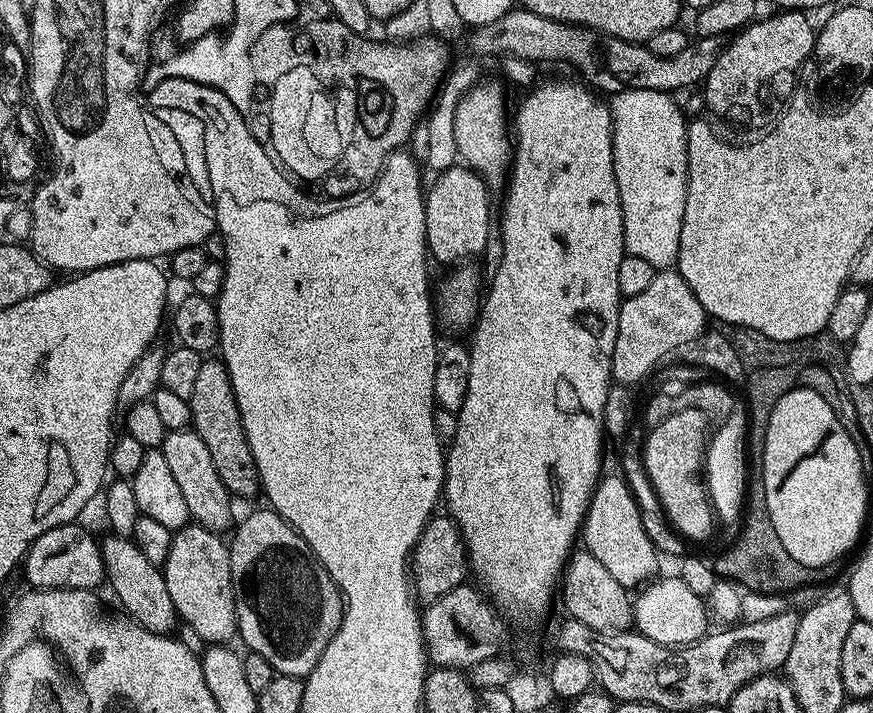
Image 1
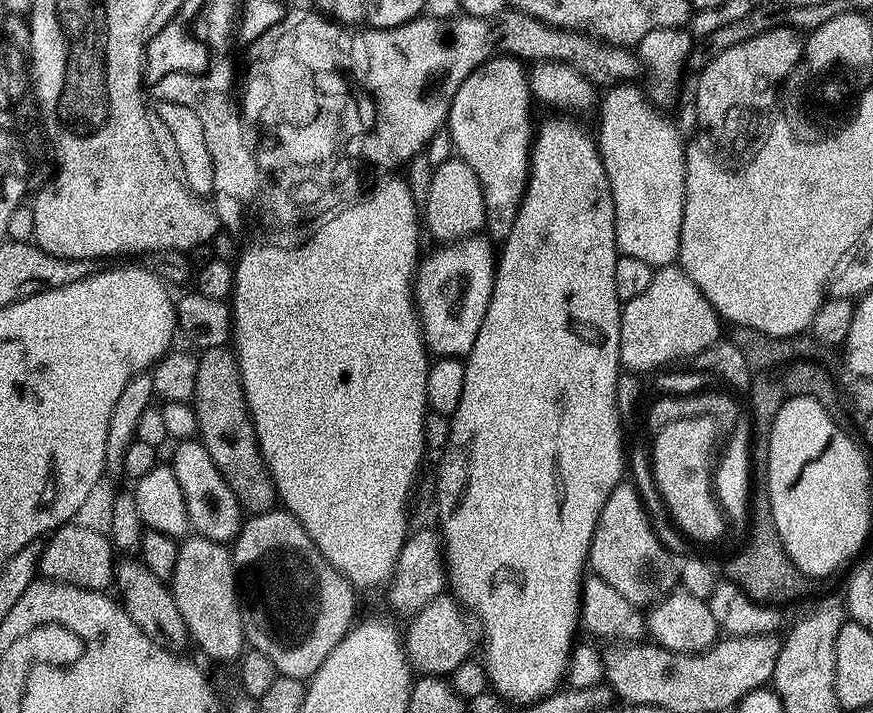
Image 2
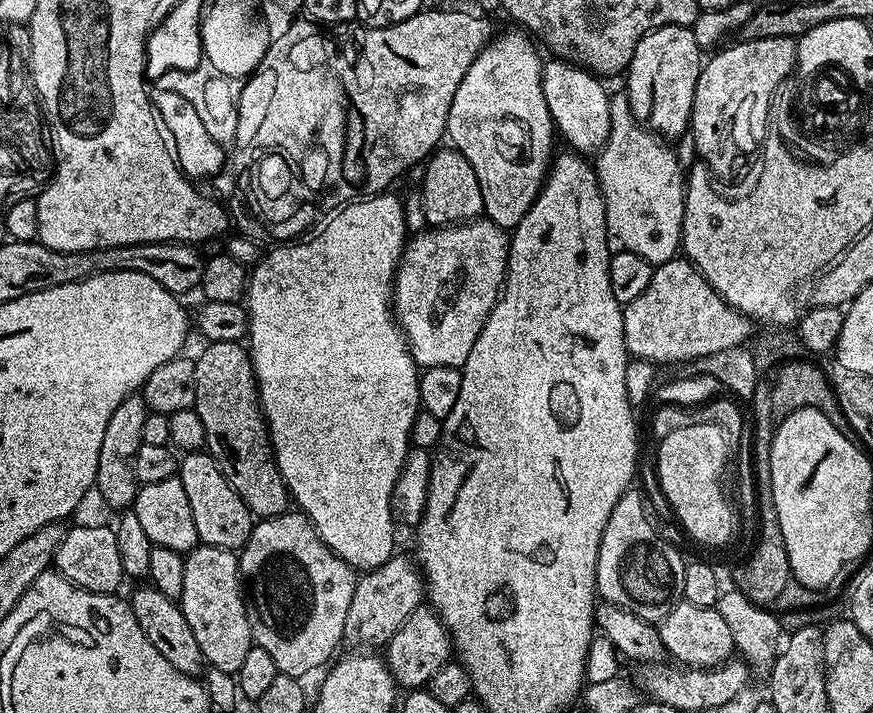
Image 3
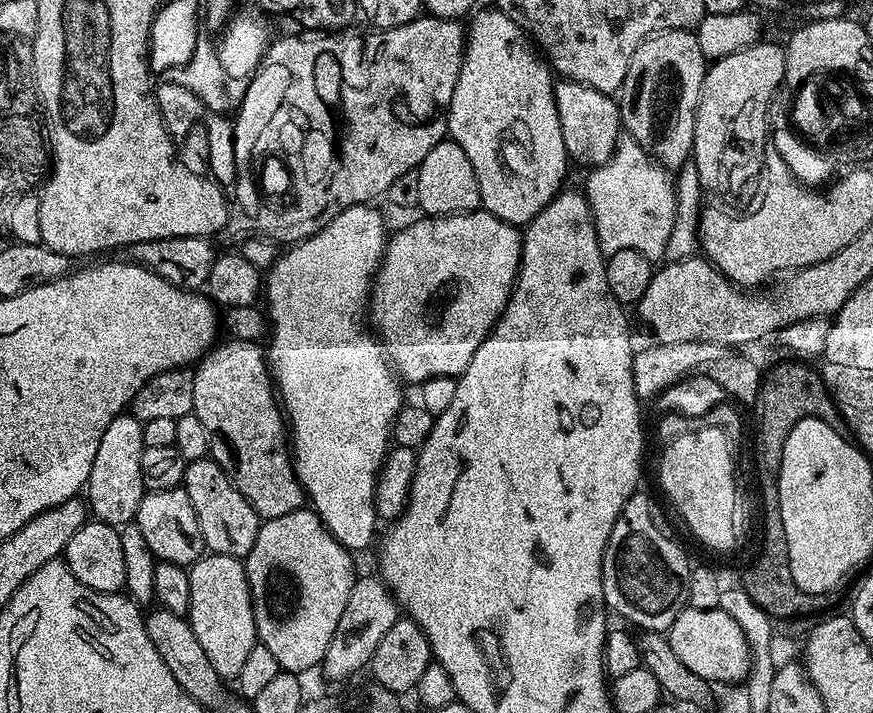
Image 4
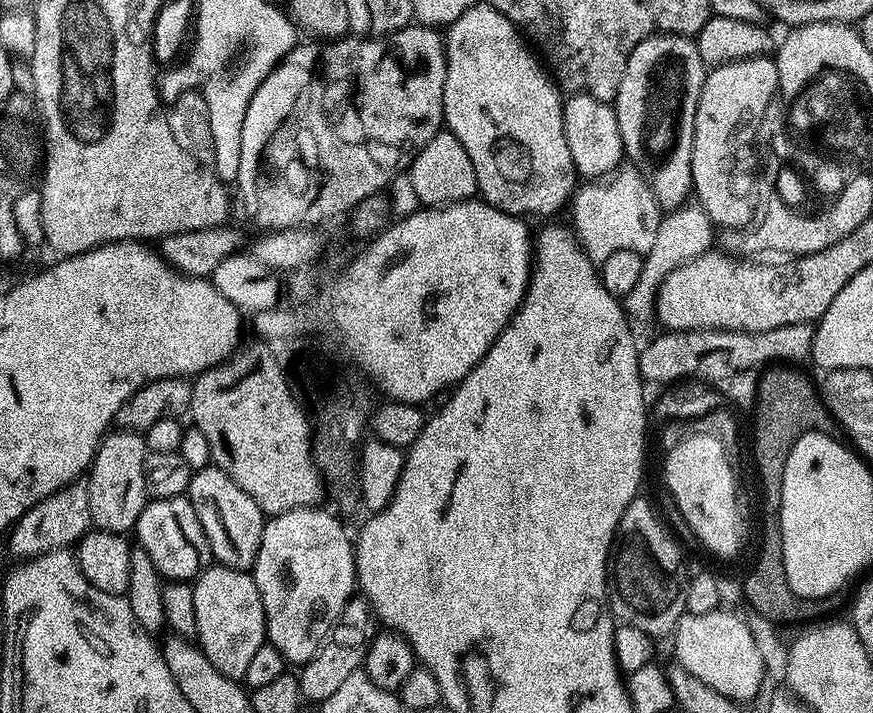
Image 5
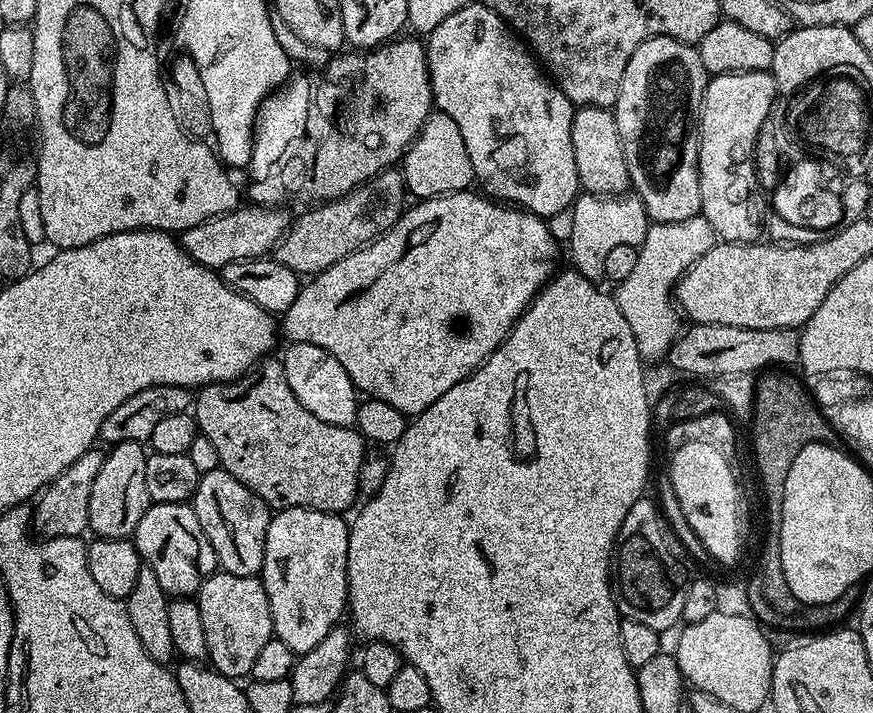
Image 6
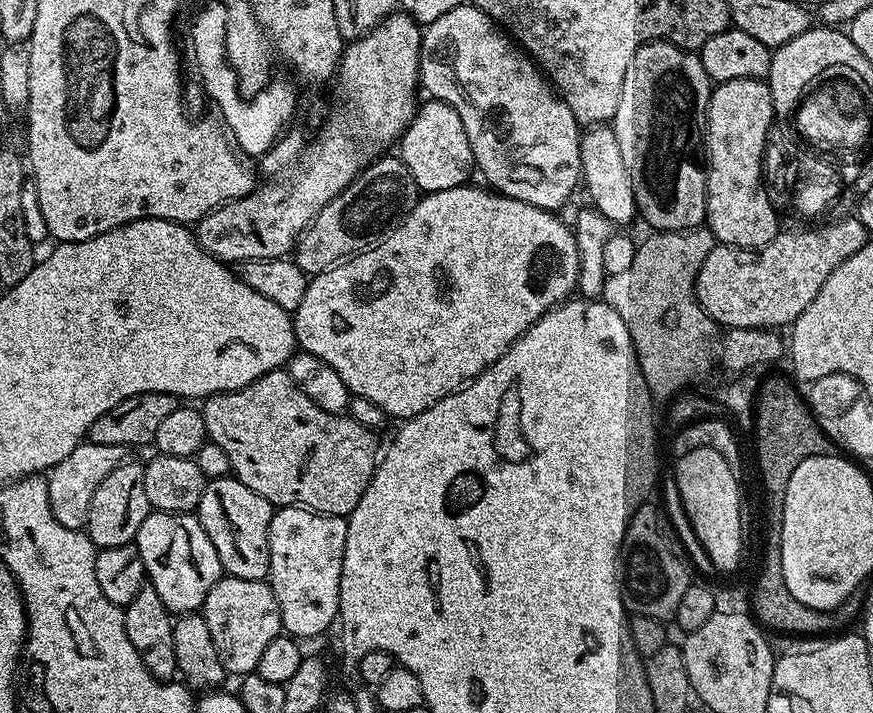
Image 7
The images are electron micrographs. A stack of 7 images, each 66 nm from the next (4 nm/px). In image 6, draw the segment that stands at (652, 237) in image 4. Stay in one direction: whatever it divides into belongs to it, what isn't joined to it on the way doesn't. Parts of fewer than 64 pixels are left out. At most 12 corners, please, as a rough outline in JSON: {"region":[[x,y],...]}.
{"region":[[635,194],[577,195],[571,267],[605,279],[614,246],[638,246],[648,211]]}

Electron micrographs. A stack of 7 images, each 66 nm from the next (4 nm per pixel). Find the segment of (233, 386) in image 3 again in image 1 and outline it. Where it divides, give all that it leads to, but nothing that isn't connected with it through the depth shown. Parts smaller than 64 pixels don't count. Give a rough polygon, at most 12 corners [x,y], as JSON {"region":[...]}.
{"region":[[205,359],[191,427],[236,498],[262,492],[223,363]]}

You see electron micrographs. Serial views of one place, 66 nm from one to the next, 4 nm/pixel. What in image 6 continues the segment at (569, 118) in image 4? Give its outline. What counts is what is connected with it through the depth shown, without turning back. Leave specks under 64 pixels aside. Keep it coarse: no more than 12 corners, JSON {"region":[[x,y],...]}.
{"region":[[581,105],[574,162],[589,195],[630,186],[616,117]]}

